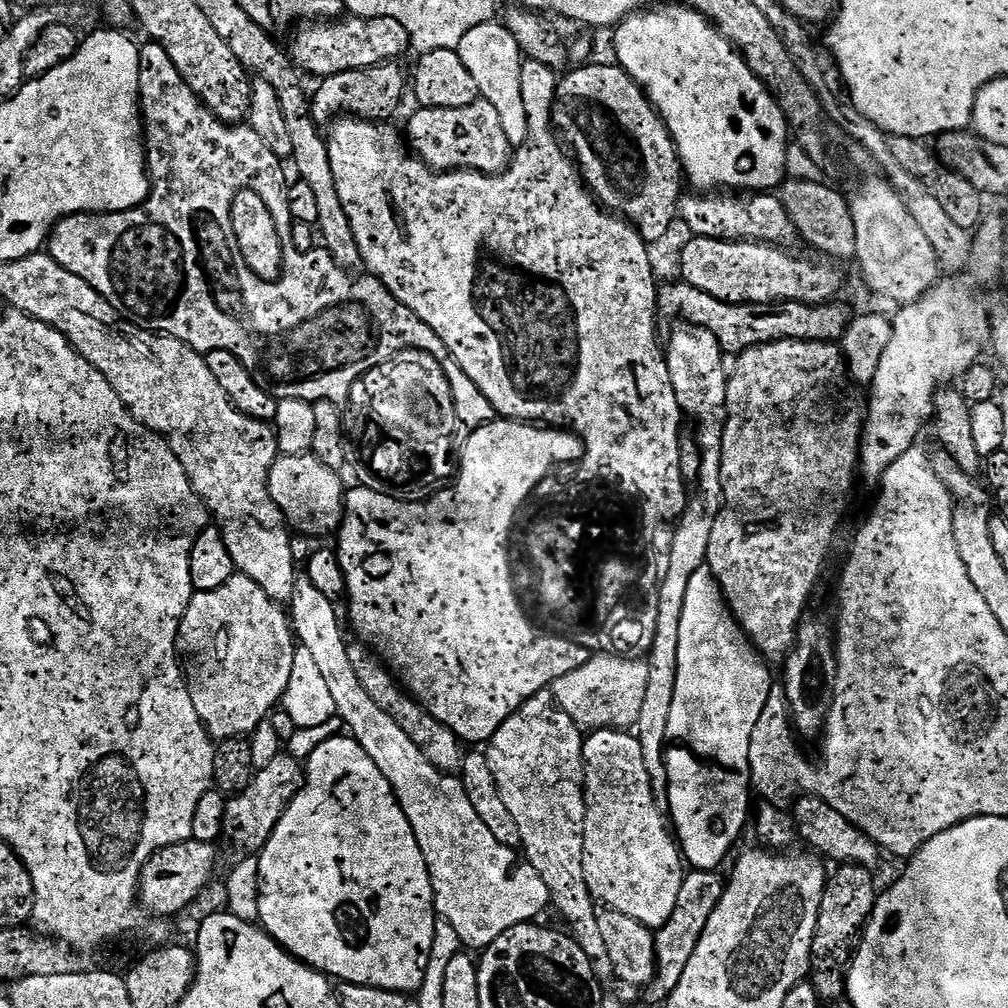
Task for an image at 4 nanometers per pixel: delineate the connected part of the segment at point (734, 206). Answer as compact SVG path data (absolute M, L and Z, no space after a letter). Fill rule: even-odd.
M771 191L755 194L688 194L680 197L679 219L692 236L715 240L754 240L774 244L785 250L797 243L798 233L779 195Z

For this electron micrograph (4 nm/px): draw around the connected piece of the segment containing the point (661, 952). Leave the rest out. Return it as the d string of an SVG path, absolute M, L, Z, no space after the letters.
M698 868L689 871L685 875L682 890L678 890L678 902L674 905L674 914L670 914L667 922L662 927L655 929L654 932L656 941L656 977L646 988L650 999L660 1000L660 1002L667 1001L668 995L674 990L674 986L678 986L678 982L682 979L682 974L685 972L691 956L694 955L694 946L698 946L698 938L702 938L702 930L706 930L706 922L710 922L710 914L714 914L714 910L724 893L726 880L723 875L720 877L720 874L716 870Z

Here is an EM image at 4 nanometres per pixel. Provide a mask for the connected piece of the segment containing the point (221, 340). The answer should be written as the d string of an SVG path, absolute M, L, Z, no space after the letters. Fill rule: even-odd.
M148 42L148 43L145 43L145 44L144 44L144 45L143 45L143 47L141 47L141 50L140 50L140 111L141 111L141 113L142 113L142 136L143 136L143 139L144 139L144 140L145 140L145 141L146 141L146 163L147 163L147 165L148 165L148 179L149 179L149 181L150 181L150 191L149 191L149 194L148 194L148 196L147 196L147 197L146 197L146 199L145 199L145 200L144 200L144 203L142 203L142 204L139 204L139 206L138 206L138 207L136 207L136 208L131 208L131 209L130 209L130 210L126 210L126 211L125 211L125 212L79 212L79 213L78 213L78 214L74 214L74 215L73 215L73 216L68 216L68 217L66 217L66 218L65 218L65 219L64 219L64 220L59 220L59 222L58 222L58 223L56 223L56 224L55 224L55 225L54 225L54 226L53 226L53 227L52 227L52 234L51 234L51 236L49 236L49 237L48 237L48 239L47 239L47 241L46 241L46 252L47 252L47 255L50 255L50 256L52 256L52 257L53 257L53 258L54 258L54 262L58 262L58 266L62 266L62 267L63 267L63 268L65 268L65 269L66 269L66 270L70 270L70 274L78 274L78 278L82 278L82 279L83 279L83 280L85 280L85 281L86 281L86 283L88 283L88 284L89 284L89 285L90 285L90 286L94 286L94 290L98 290L98 294L102 294L102 295L103 295L103 296L105 296L105 297L106 297L106 299L108 299L108 301L109 301L109 302L110 302L110 303L111 303L111 304L113 304L113 305L114 305L114 307L116 307L116 311L117 311L117 312L119 312L119 313L121 313L121 314L123 314L123 315L124 315L124 316L125 316L125 317L128 317L128 318L131 318L131 319L132 319L132 320L133 320L133 321L136 321L136 322L139 322L139 323L140 323L140 324L141 324L141 325L143 325L143 327L145 327L145 328L147 328L147 329L148 329L148 331L150 331L150 332L158 332L158 333L160 333L160 335L162 335L162 336L173 336L173 337L174 337L174 339L175 339L175 340L181 340L181 342L182 342L182 343L184 343L184 344L188 344L188 345L190 345L190 346L191 346L191 348L192 348L192 349L193 349L193 350L195 350L195 352L199 352L199 353L201 353L201 354L207 354L207 353L210 353L210 352L213 352L213 351L214 351L214 350L226 350L226 351L227 351L227 352L229 352L229 353L230 353L230 354L234 354L234 355L235 355L235 356L237 356L237 357L238 357L238 359L239 359L239 360L240 360L240 361L242 361L242 363L244 363L244 365L245 365L245 366L246 366L246 367L248 367L248 370L249 370L249 372L251 372L251 374L252 374L252 376L253 376L253 377L255 377L255 379L256 379L256 380L257 380L257 382L259 382L259 384L261 384L261 385L262 385L262 386L263 386L263 388L264 388L264 389L266 389L266 391L267 391L267 392L268 392L268 393L269 393L269 394L271 394L271 395L272 395L272 396L274 396L274 397L276 397L276 399L277 399L277 401L281 401L281 400L289 400L289 399L290 399L290 398L298 398L298 399L299 399L299 400L304 400L304 401L306 401L306 403L308 403L308 404L311 404L311 405L314 405L314 404L317 404L317 403L318 403L318 401L319 401L319 400L326 400L326 401L328 401L328 402L334 402L334 403L335 403L335 404L339 404L339 405L341 405L341 406L344 406L344 405L347 405L347 404L346 404L346 402L347 402L347 400L348 400L348 395L350 395L350 394L351 394L351 392L352 392L352 387L354 387L354 386L355 386L355 384L356 384L356 387L357 387L357 384L358 384L358 381L359 381L359 380L360 380L360 379L361 379L361 378L362 378L362 377L363 377L363 376L365 376L365 374L366 374L366 373L367 373L367 372L369 372L369 371L370 371L370 369L372 369L372 368L377 368L377 366L379 366L379 365L380 365L380 364L381 364L381 363L382 363L382 362L386 362L386 361L387 361L387 360L391 360L391 359L393 359L393 357L395 357L395 356L396 356L396 355L397 355L397 354L404 354L404 353L407 353L407 352L404 352L404 351L406 351L406 350L407 350L407 348L416 348L416 349L415 349L415 350L419 350L419 351L420 351L420 352L429 352L429 354L431 354L431 355L432 355L432 357L434 357L434 359L435 359L435 360L436 360L436 361L438 361L438 362L439 362L439 364L440 364L440 365L441 365L441 366L442 366L442 370L443 370L443 371L444 371L444 373L445 373L445 374L446 374L446 378L447 378L447 379L448 379L448 381L449 381L449 382L450 382L450 390L451 390L451 391L452 391L452 393L453 393L453 394L454 394L454 410L455 410L455 411L456 411L456 423L457 423L457 425L459 425L459 427L460 427L460 428L461 428L461 429L463 429L463 431L464 431L464 432L465 432L465 433L469 433L469 432L473 432L473 431L474 431L474 430L478 430L478 429L479 429L479 428L480 428L480 427L482 427L482 426L483 426L483 425L484 425L484 424L488 424L488 423L490 423L490 421L492 421L492 420L495 420L495 419L497 419L497 416L498 416L498 413L496 413L496 411L495 411L495 410L494 410L494 406L493 406L493 405L492 405L492 403L491 403L491 402L490 402L490 398L486 398L486 394L482 394L482 390L478 390L478 386L476 386L476 385L475 385L475 384L474 384L474 381L473 381L473 379L471 379L471 378L470 378L470 374L466 374L466 370L462 370L462 366L458 366L458 362L457 362L457 361L456 361L456 359L455 359L455 358L454 358L454 354L450 354L450 350L446 350L446 342L442 342L442 338L438 338L438 334L434 334L434 330L430 330L430 326L426 326L426 322L425 322L425 321L424 321L424 320L423 320L423 319L422 319L422 318L418 318L418 314L414 314L414 313L413 313L413 312L412 312L412 311L411 311L411 310L409 310L409 308L407 308L407 307L406 307L406 306L402 306L402 302L398 302L398 298L394 298L394 294L393 294L393 293L392 293L392 292L391 292L391 290L389 290L389 289L388 289L388 288L387 288L387 287L386 287L386 286L385 286L385 284L384 284L384 283L383 283L383 282L382 282L382 281L380 281L380 280L377 280L377 279L376 279L376 277L375 277L375 276L373 276L373 275L371 275L371 274L364 274L364 277L362 277L362 278L361 278L361 280L355 280L355 278L354 278L354 277L352 277L352 276L355 276L355 275L353 275L353 273L352 273L352 272L351 272L351 271L349 271L349 269L346 269L346 268L344 268L344 267L343 267L343 265L341 265L341 264L340 264L340 263L339 263L339 261L337 261L337 260L335 260L335 259L334 259L334 257L333 257L333 256L332 256L332 255L330 255L330 254L329 254L329 253L328 253L328 251L327 251L327 250L315 250L315 251L313 251L313 252L310 252L310 253L299 253L299 252L298 252L298 250L296 250L296 249L295 249L295 248L293 248L293 247L291 247L291 246L288 246L288 245L291 245L291 243L292 243L292 240L291 240L291 228L292 228L292 223L293 223L293 219L292 219L292 215L291 215L291 214L290 214L290 202L289 202L289 201L288 201L288 185L289 185L289 181L288 181L288 180L287 180L287 179L285 179L285 180L284 180L284 168L283 168L283 166L282 166L282 165L280 165L280 164L283 164L283 163L282 163L282 160L281 160L281 157L278 157L278 156L276 156L276 155L275 155L275 154L274 154L274 150L270 150L270 146L266 146L266 142L262 142L262 138L260 138L260 137L259 137L259 136L258 136L258 134L256 134L256 133L255 133L255 132L254 132L254 130L253 130L253 129L252 129L252 128L250 128L250 127L247 127L247 126L245 126L245 125L244 125L244 124L243 124L243 123L238 123L238 124L225 124L225 123L224 123L224 121L222 121L222 120L220 120L220 119L218 119L218 118L217 118L217 117L216 117L216 115L215 115L215 114L213 114L213 113L212 113L212 112L211 112L211 110L210 110L210 109L209 109L209 108L208 108L208 107L207 107L207 106L206 106L206 105L205 105L205 104L203 104L203 102L201 102L201 101L200 101L200 100L199 100L199 98L198 98L198 97L196 97L196 95L195 95L195 94L194 94L194 90L190 90L190 86L189 86L189 85L188 85L188 84L187 84L187 83L186 83L186 81L185 81L185 80L184 80L184 79L183 79L183 78L182 78L182 74L178 74L178 66L174 66L174 62L170 62L170 54L166 54L166 50L162 50L162 46L161 46L161 45L160 45L160 44L158 44L158 43L155 43L155 42ZM243 188L252 188L252 189L253 189L253 190L254 190L254 191L256 191L256 192L257 192L257 194L259 194L259 196L260 196L260 197L261 197L261 198L262 198L262 202L266 202L266 206L267 206L267 207L268 207L268 209L269 209L269 210L270 210L270 214L271 214L271 215L272 215L272 217L273 217L273 218L274 218L274 226L278 226L278 234L279 234L279 235L280 235L280 237L281 237L281 238L282 238L282 242L283 242L283 243L284 243L284 244L285 244L285 245L286 245L286 246L288 246L288 247L285 247L285 250L284 250L284 271L283 271L283 272L281 272L281 273L280 273L280 276L279 276L279 277L278 277L278 278L277 278L277 279L276 279L276 280L263 280L263 279L262 279L262 278L258 278L258 277L257 277L257 276L255 276L255 274L254 274L254 273L252 273L252 271L251 271L251 270L250 270L250 266L246 266L246 258L242 258L242 250L238 250L238 238L234 238L234 222L230 222L230 210L231 210L231 209L232 209L232 203L233 203L233 202L234 202L234 198L235 198L235 197L236 197L236 193L237 193L237 192L241 192L241 190L243 190Z

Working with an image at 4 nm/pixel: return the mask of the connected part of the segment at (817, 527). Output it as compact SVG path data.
M775 340L769 344L756 344L752 348L747 348L744 352L739 353L735 357L736 368L731 369L728 377L728 389L726 390L726 410L728 417L726 418L726 430L722 434L722 486L724 487L724 505L718 514L718 518L714 522L714 530L710 533L710 550L708 551L708 562L706 567L715 574L716 580L720 584L720 589L724 591L724 598L728 601L728 606L732 610L732 615L735 616L744 633L748 635L752 645L760 652L760 655L765 660L771 662L773 665L780 666L787 661L788 656L796 647L796 634L805 619L804 607L808 604L808 599L816 592L816 587L820 584L820 579L824 576L824 567L828 564L828 555L832 552L832 543L836 540L836 531L840 528L840 523L844 520L844 515L848 512L848 499L852 496L852 487L856 484L856 476L858 480L858 469L860 467L860 445L864 439L864 421L866 419L866 404L860 396L855 392L857 389L846 379L846 361L841 345L836 342L829 342L826 340Z

